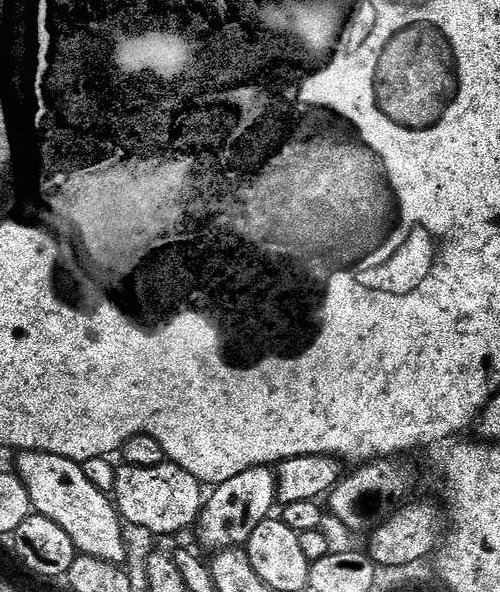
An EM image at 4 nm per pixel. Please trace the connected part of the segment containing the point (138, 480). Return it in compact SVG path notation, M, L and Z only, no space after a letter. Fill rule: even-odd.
M166 463L159 467L131 467L122 464L115 475L115 487L111 500L117 506L126 526L146 529L165 537L168 533L181 533L185 528L196 526L203 504L203 486L183 467Z

